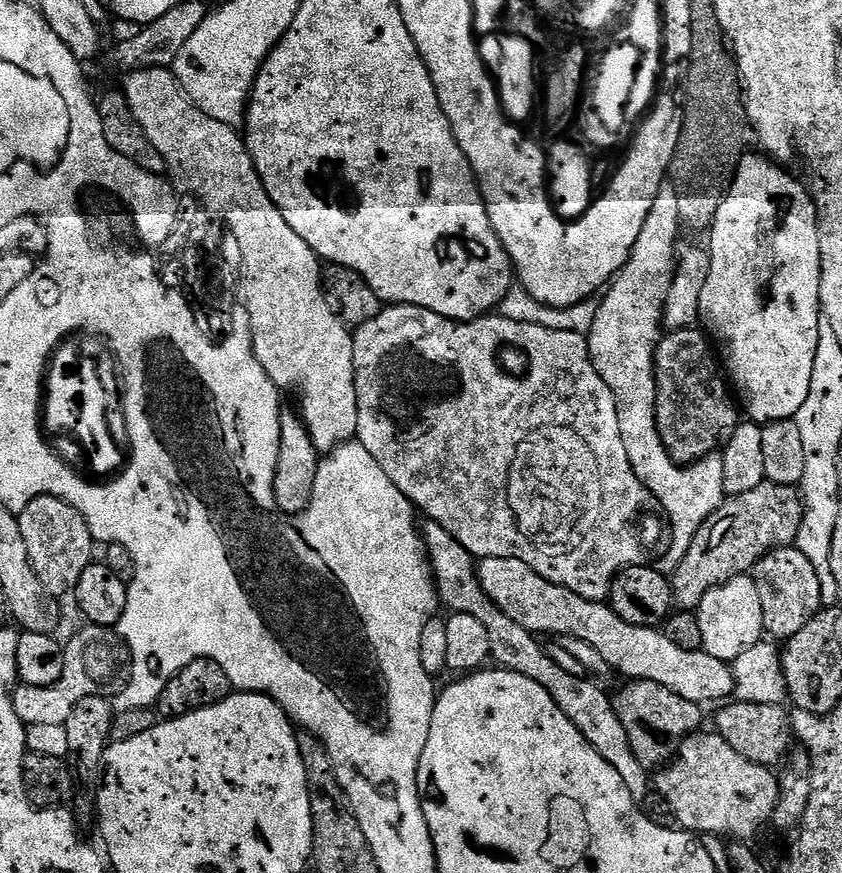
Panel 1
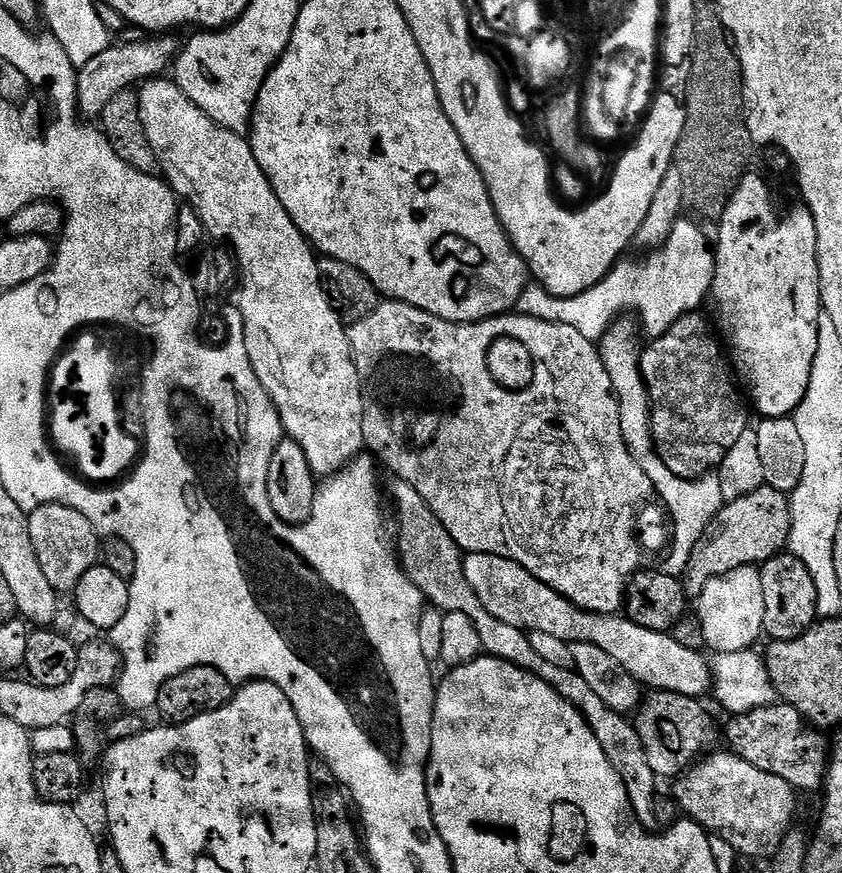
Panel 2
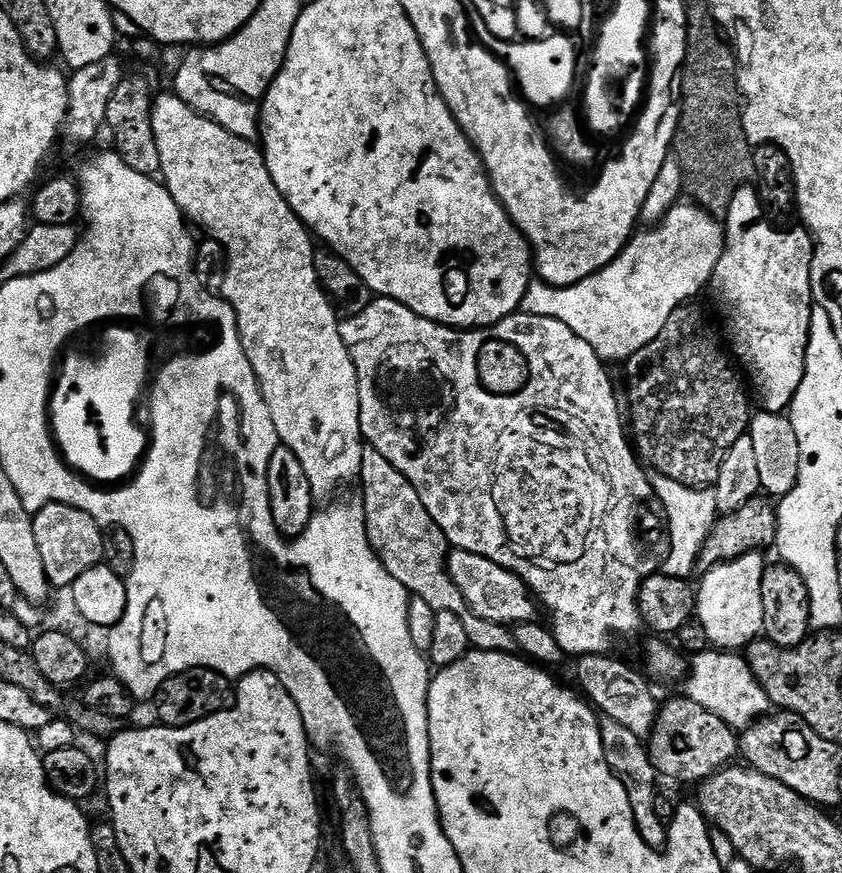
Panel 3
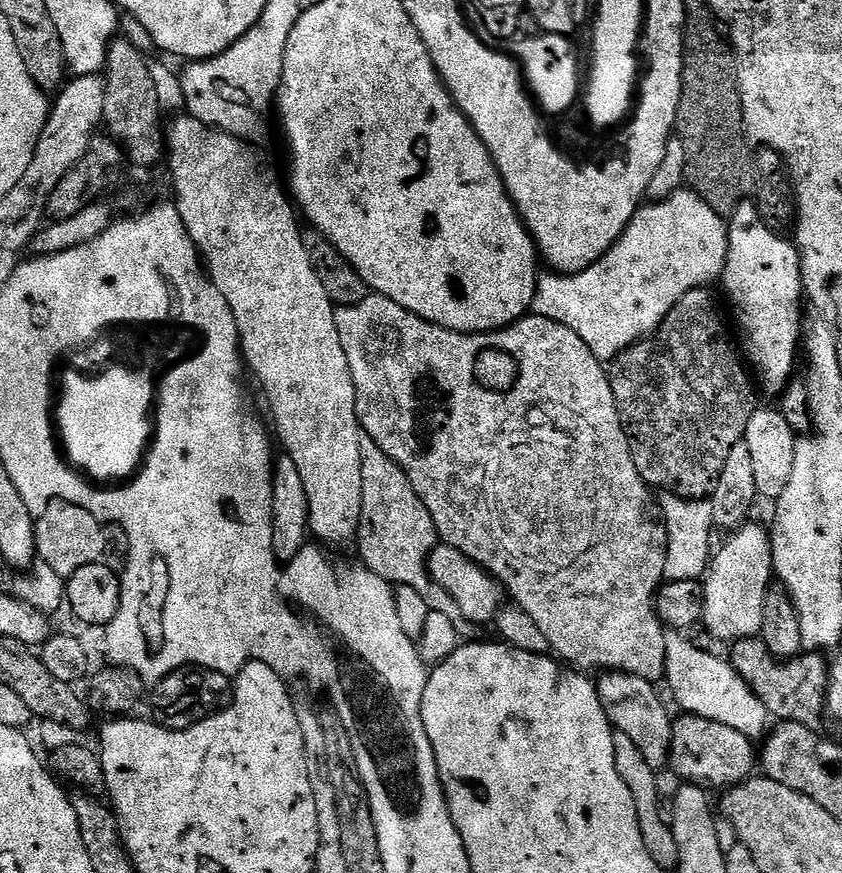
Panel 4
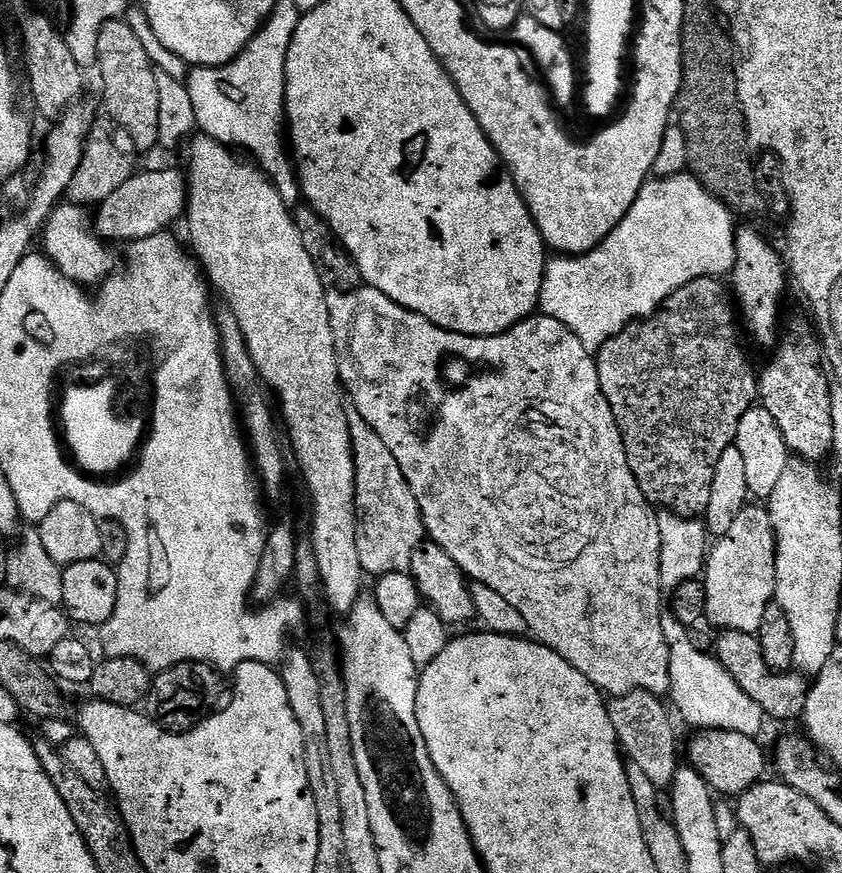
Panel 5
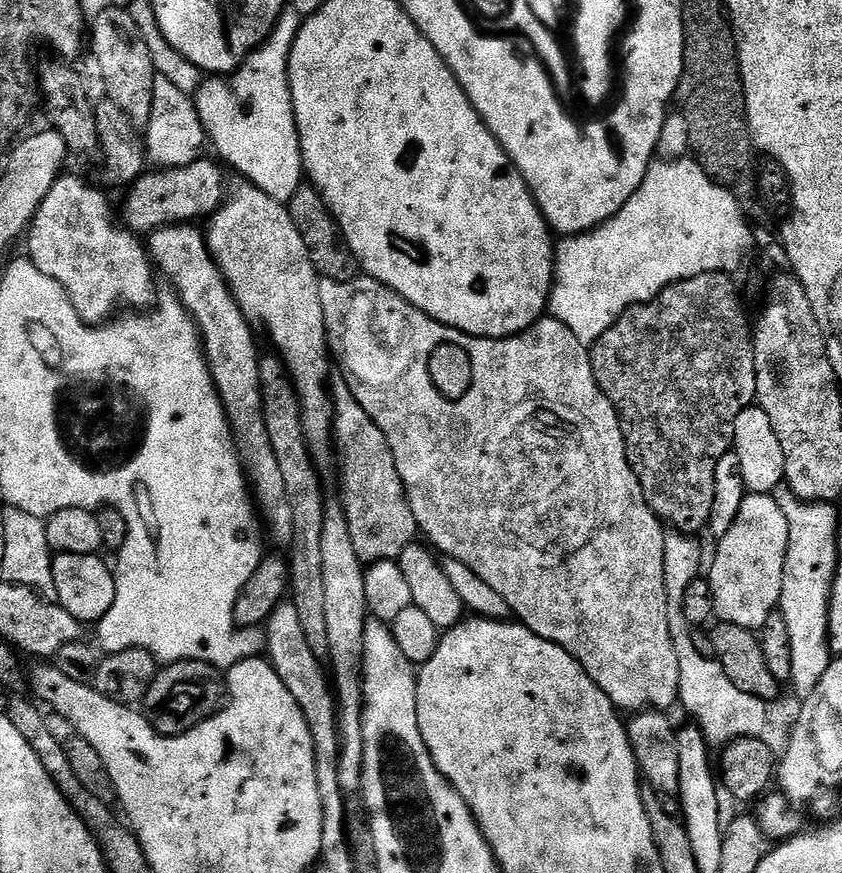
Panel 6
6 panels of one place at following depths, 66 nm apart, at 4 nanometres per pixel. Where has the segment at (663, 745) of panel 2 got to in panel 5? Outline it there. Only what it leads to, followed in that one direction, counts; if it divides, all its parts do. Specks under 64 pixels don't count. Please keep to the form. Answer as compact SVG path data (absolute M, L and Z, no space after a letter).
M706 728L695 733L696 736L689 744L686 744L686 760L691 768L698 770L698 774L702 774L702 778L712 789L713 793L722 795L724 798L739 798L746 790L750 790L755 784L761 783L765 779L766 773L769 771L770 760L764 757L764 748L759 743L757 737L747 736L746 734L738 734L730 730L714 730Z

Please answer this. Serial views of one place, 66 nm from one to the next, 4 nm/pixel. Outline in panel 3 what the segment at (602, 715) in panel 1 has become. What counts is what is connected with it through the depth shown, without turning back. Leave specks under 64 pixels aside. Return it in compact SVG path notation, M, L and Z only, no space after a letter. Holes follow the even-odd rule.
M365 447L362 454L362 466L360 467L359 483L364 483L364 525L368 535L368 545L372 547L376 557L382 562L388 573L415 599L426 602L435 612L454 614L462 622L466 630L466 638L469 645L478 652L511 652L517 651L513 629L511 627L486 622L486 618L478 618L470 610L466 598L462 598L462 592L448 573L448 553L450 545L446 534L430 518L430 510L422 506L422 498L418 498L418 490L410 486L408 479L378 450ZM603 717L600 722L600 733L602 734L602 750L606 754L606 762L610 770L626 786L626 798L630 798L630 810L634 814L634 822L638 826L638 834L642 834L642 842L646 846L663 850L668 846L668 824L660 821L660 812L656 809L656 780L658 773L648 757L647 743L626 726L614 722L614 718Z

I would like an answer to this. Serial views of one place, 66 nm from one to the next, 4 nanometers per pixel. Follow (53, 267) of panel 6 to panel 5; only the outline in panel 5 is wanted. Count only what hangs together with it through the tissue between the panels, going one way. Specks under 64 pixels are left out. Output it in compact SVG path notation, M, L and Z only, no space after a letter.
M61 202L50 214L44 223L42 244L44 240L43 255L49 258L54 267L66 279L72 280L81 286L99 286L117 271L116 256L111 252L109 245L101 240L94 231L93 221L83 207L71 202Z

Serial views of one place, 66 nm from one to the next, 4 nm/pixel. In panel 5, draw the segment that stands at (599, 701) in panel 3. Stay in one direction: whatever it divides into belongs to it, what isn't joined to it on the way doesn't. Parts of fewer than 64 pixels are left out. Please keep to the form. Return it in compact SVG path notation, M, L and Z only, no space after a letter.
M631 692L613 699L608 713L610 722L614 722L623 755L639 766L658 790L671 789L682 767L682 744L676 741L676 728L672 725L673 713L669 705L649 692Z

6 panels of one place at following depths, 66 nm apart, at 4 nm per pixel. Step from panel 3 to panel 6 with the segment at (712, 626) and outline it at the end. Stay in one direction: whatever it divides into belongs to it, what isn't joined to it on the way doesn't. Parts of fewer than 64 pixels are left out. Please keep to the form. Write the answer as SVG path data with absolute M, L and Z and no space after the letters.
M745 495L742 510L738 510L738 518L734 518L734 526L719 537L716 557L712 560L712 576L710 583L714 590L715 619L725 624L742 626L759 630L770 618L772 612L780 606L782 594L782 574L786 566L786 550L788 549L788 527L786 516L782 514L782 506L775 495Z

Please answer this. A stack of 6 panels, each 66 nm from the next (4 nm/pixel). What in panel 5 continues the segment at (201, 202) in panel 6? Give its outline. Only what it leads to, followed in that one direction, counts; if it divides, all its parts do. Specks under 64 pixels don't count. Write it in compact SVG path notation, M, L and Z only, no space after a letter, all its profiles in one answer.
M156 168L153 172L137 171L135 176L126 178L110 198L106 198L101 204L94 208L94 231L101 240L113 242L112 240L124 240L131 242L133 240L145 240L150 236L156 236L165 233L176 219L183 217L186 212L188 202L188 181L185 173L176 168Z

